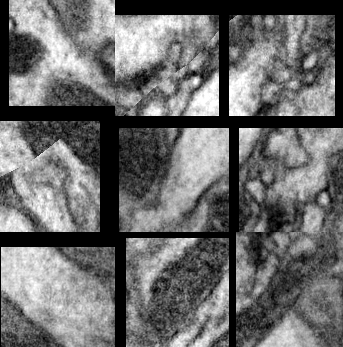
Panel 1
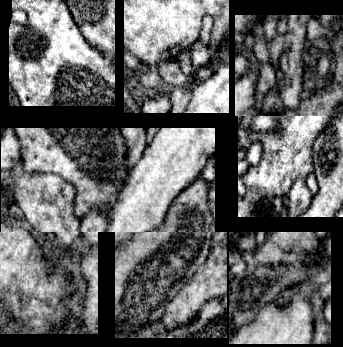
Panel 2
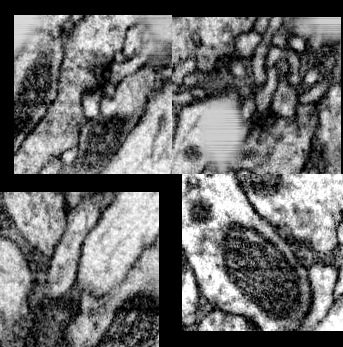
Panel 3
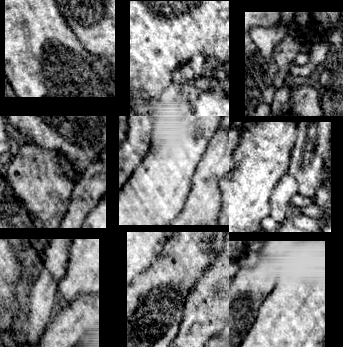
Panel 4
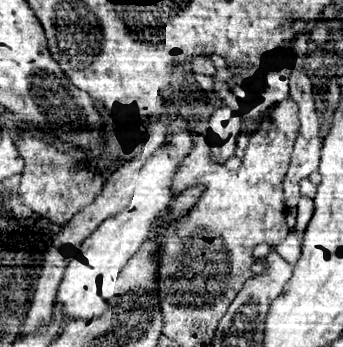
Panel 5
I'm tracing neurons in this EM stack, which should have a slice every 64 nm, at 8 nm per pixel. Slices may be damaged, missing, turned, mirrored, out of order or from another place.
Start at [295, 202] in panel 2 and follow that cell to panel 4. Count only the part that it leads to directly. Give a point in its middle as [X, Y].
[285, 191]

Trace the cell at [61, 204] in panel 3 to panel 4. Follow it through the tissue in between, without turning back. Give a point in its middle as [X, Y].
[43, 179]

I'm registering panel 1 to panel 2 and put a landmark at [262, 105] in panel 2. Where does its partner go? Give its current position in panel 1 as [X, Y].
[260, 95]

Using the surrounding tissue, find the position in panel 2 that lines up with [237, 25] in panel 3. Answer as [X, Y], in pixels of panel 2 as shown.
[245, 23]

